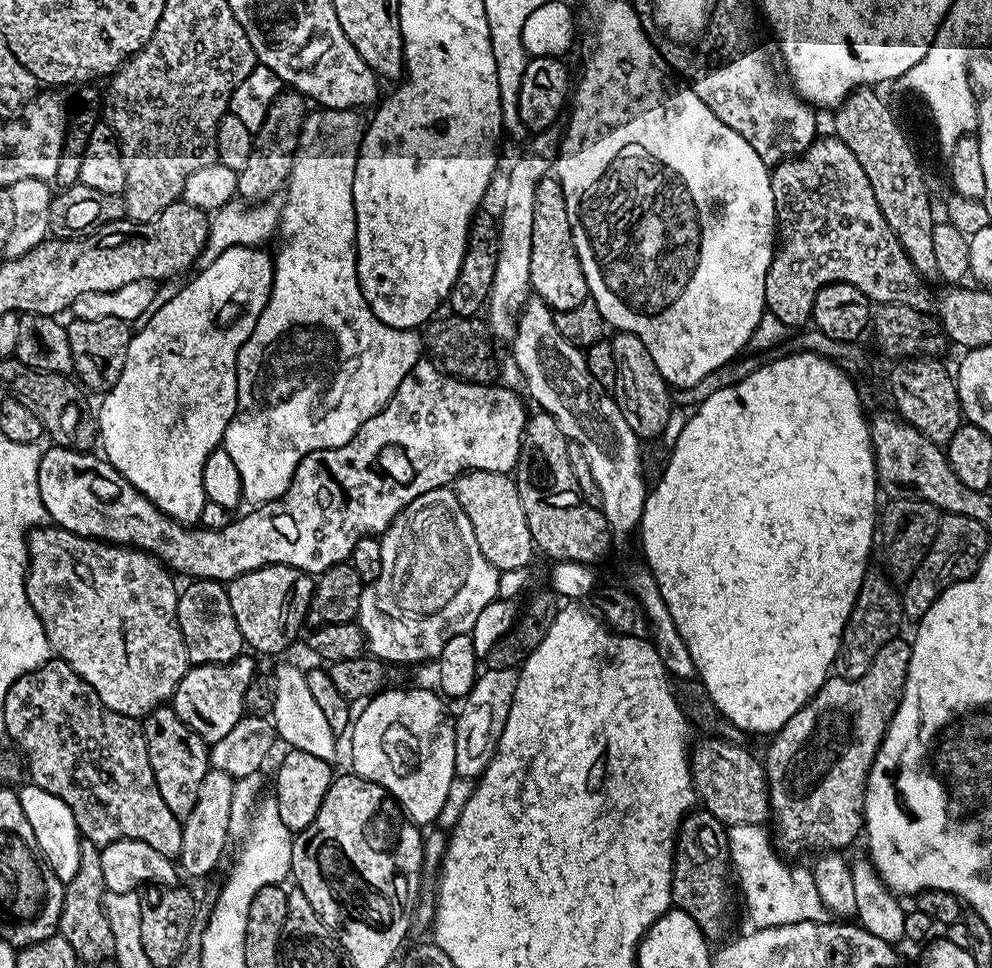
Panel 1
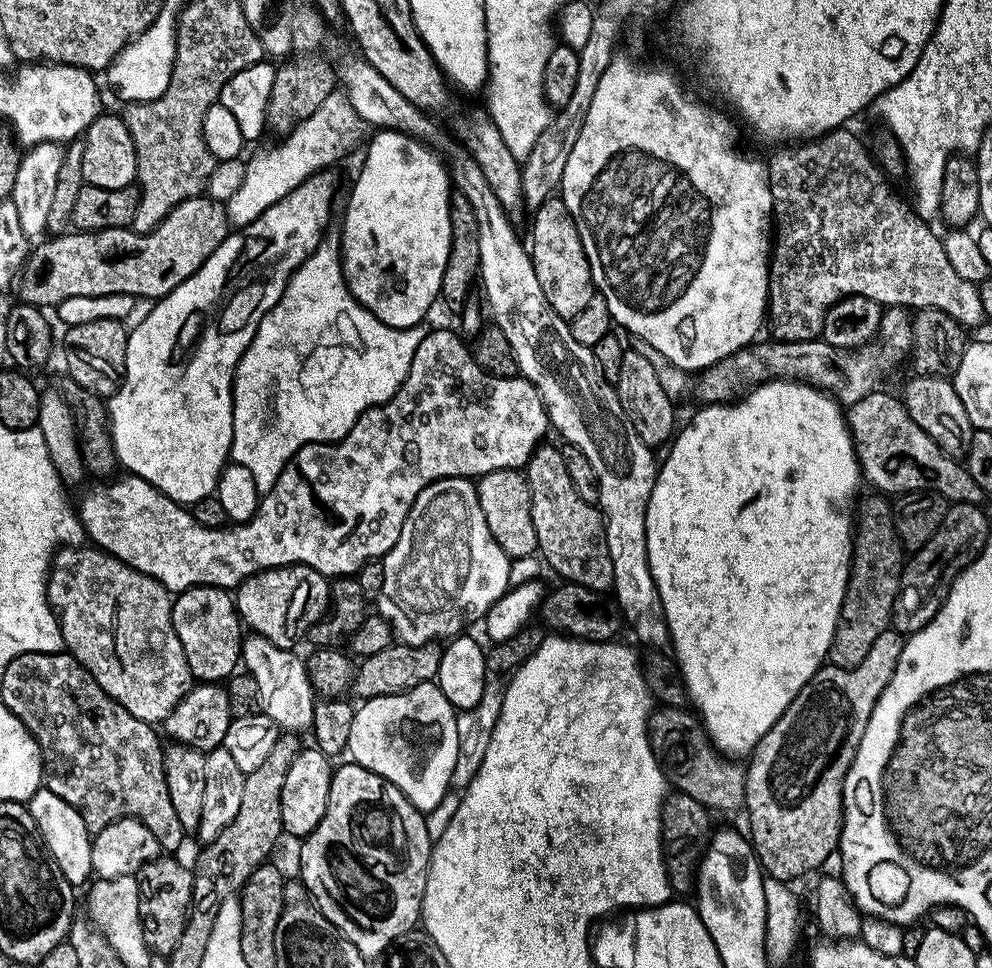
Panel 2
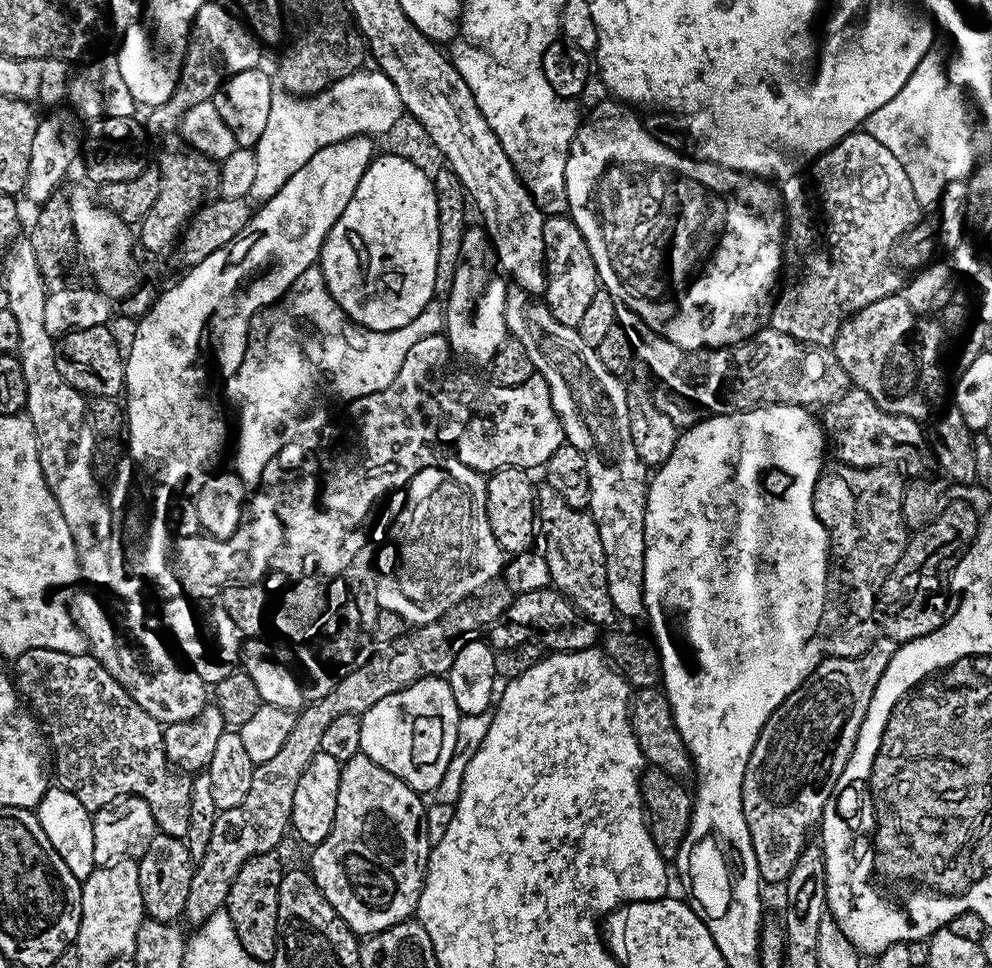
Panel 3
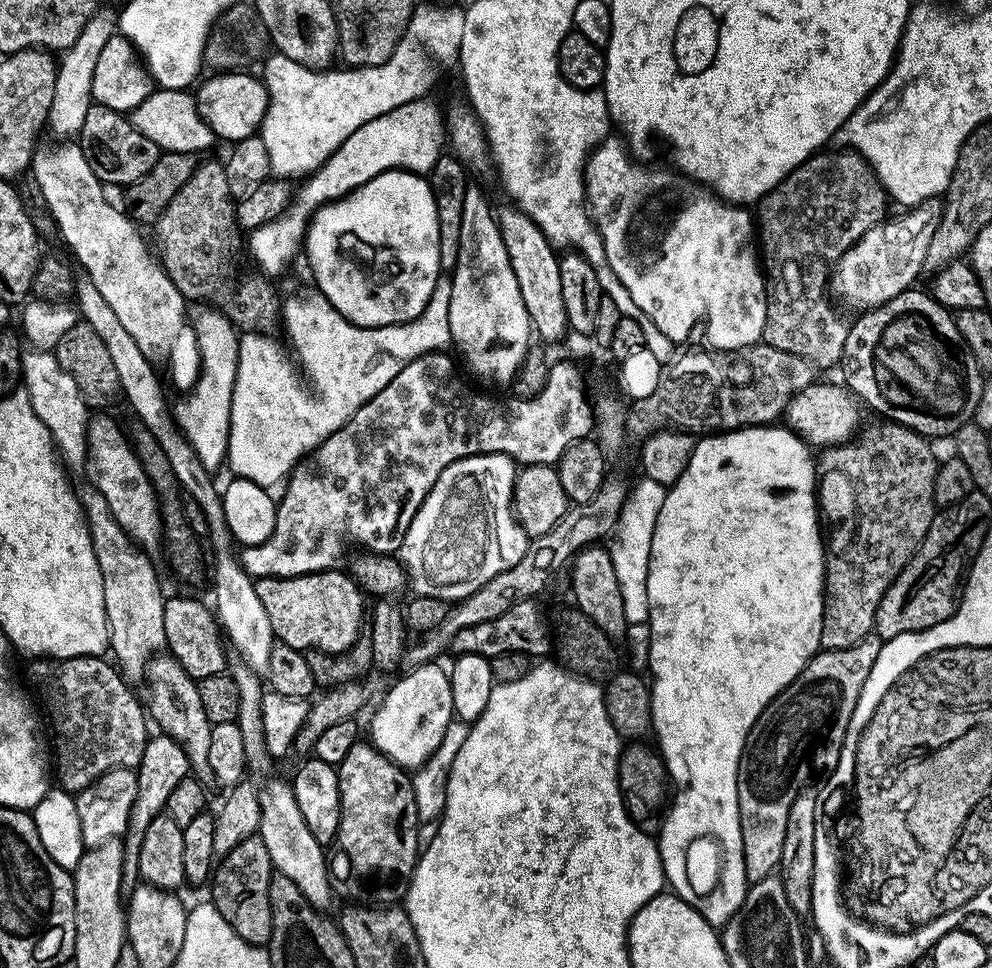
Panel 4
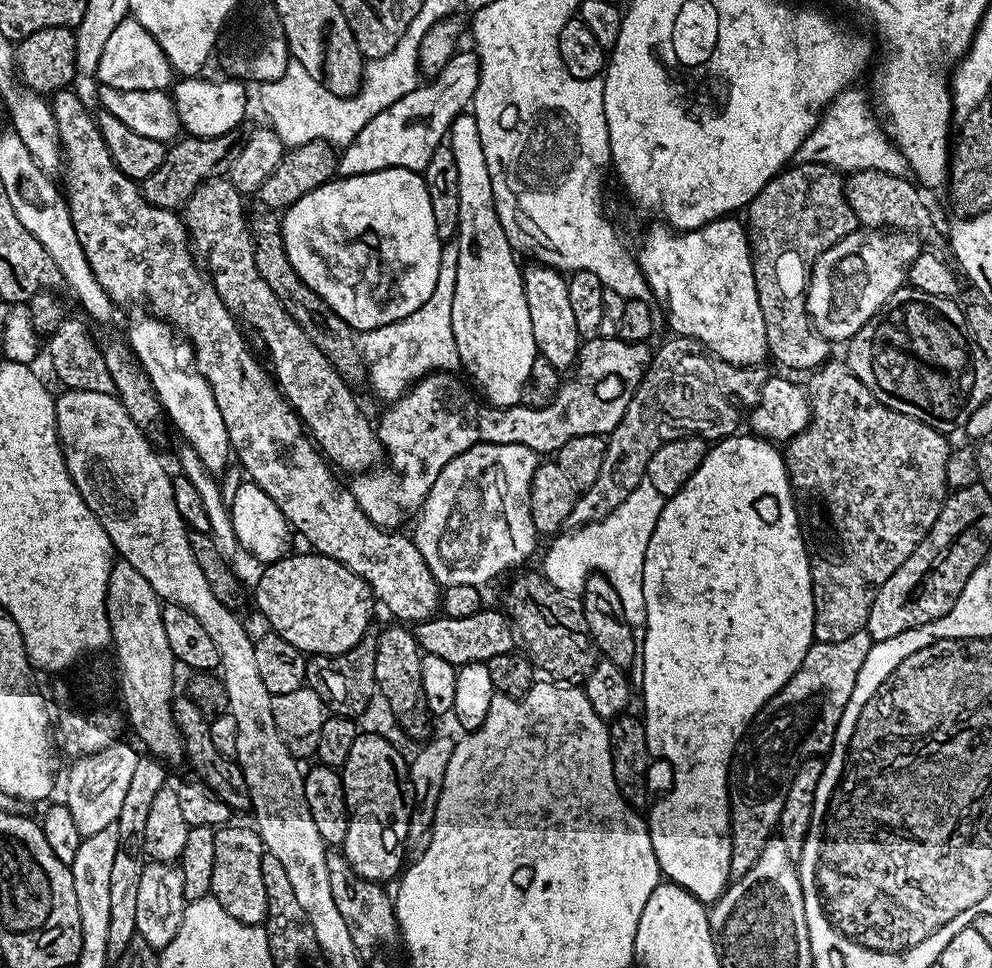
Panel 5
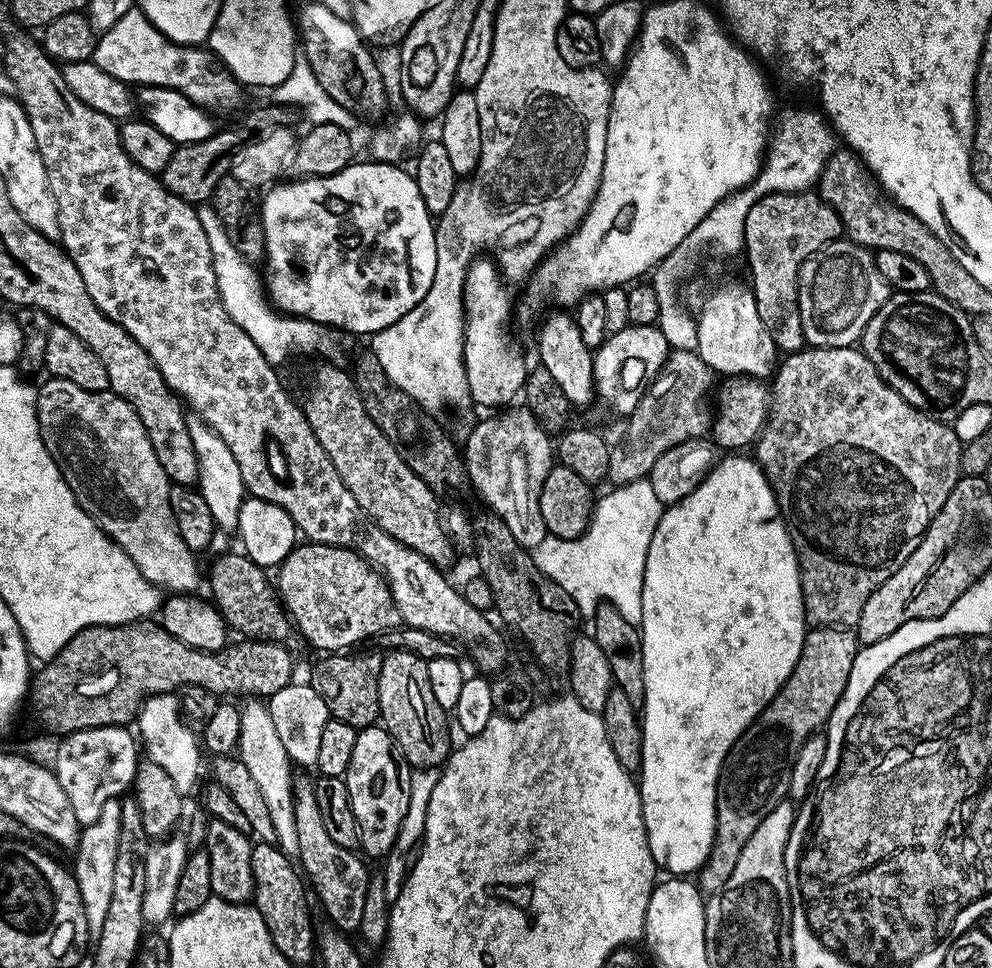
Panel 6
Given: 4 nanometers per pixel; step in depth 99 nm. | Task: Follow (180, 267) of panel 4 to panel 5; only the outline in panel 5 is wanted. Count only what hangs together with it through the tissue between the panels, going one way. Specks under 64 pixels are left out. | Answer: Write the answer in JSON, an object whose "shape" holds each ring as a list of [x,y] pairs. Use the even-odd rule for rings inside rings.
{"shape":[[[227,178],[208,180],[202,186],[198,186],[182,209],[182,219],[191,243],[197,253],[208,252],[207,275],[216,288],[218,298],[228,307],[228,311],[236,317],[237,321],[244,323],[245,320],[250,327],[260,331],[260,336],[264,339],[264,348],[272,355],[270,372],[274,377],[274,383],[280,389],[288,407],[300,417],[303,427],[310,433],[316,447],[341,473],[342,471],[348,472],[347,474],[367,473],[375,469],[379,465],[376,463],[379,460],[381,463],[382,460],[380,437],[376,435],[373,421],[370,422],[364,417],[363,410],[356,405],[356,400],[352,397],[353,389],[344,377],[338,374],[338,370],[332,368],[332,363],[328,361],[326,354],[322,354],[322,350],[314,346],[306,330],[302,330],[302,326],[294,322],[294,318],[284,309],[282,302],[278,302],[274,290],[266,286],[266,278],[258,274],[256,248],[252,244],[252,231],[248,228],[244,200],[242,193]]]}

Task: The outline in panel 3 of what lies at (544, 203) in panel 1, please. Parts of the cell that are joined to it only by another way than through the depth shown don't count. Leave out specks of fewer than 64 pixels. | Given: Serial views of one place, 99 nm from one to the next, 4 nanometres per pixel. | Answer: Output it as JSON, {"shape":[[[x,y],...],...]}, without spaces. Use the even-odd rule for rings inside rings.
{"shape":[[[567,214],[545,219],[544,245],[544,271],[548,274],[548,285],[542,293],[543,303],[547,304],[554,318],[563,326],[579,329],[594,294],[602,286],[598,266],[594,266],[594,254],[590,254],[590,246],[586,246],[582,230],[578,230],[572,217]]]}

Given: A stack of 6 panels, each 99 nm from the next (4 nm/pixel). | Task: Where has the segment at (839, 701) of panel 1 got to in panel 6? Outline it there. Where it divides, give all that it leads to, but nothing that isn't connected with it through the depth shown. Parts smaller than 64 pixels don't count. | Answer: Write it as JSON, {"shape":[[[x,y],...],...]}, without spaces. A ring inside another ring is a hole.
{"shape":[[[817,628],[805,631],[802,654],[780,693],[760,712],[756,721],[736,740],[736,745],[728,751],[727,758],[720,771],[720,781],[716,787],[716,833],[710,854],[698,873],[698,887],[701,893],[711,894],[722,890],[730,874],[734,874],[734,866],[742,854],[742,846],[750,842],[750,834],[758,830],[762,818],[774,810],[788,796],[790,774],[796,761],[798,750],[806,738],[812,733],[821,731],[832,716],[834,706],[842,698],[846,690],[846,682],[850,678],[850,670],[854,666],[854,658],[858,651],[855,631],[847,628]]]}

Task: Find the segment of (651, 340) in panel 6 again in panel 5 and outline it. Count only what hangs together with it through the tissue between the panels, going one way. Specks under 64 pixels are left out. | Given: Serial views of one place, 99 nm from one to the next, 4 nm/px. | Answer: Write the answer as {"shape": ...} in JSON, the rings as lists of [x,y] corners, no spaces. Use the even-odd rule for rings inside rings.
{"shape":[[[599,335],[594,340],[583,341],[580,345],[579,353],[576,357],[576,363],[574,365],[574,371],[572,377],[565,379],[560,386],[559,394],[554,398],[552,404],[547,404],[544,408],[526,408],[523,406],[517,406],[514,408],[494,408],[491,406],[483,406],[480,408],[481,401],[471,396],[462,385],[455,379],[455,375],[446,372],[433,372],[430,376],[425,376],[423,380],[417,380],[403,396],[396,397],[387,405],[388,408],[380,416],[380,424],[375,425],[376,435],[380,437],[380,447],[383,455],[386,457],[386,464],[388,460],[388,469],[384,473],[380,473],[380,470],[373,471],[371,474],[356,474],[351,477],[350,487],[354,498],[358,502],[358,506],[362,506],[364,513],[370,518],[370,522],[374,522],[379,528],[387,528],[389,530],[399,529],[401,526],[400,520],[404,520],[408,515],[419,513],[420,509],[424,507],[424,499],[427,498],[429,490],[434,486],[434,482],[438,478],[440,471],[450,463],[452,459],[458,454],[462,454],[466,450],[470,450],[476,444],[517,444],[518,446],[530,446],[530,450],[534,450],[538,454],[555,454],[558,449],[561,448],[566,442],[570,442],[570,438],[578,438],[579,436],[603,436],[607,437],[609,432],[614,431],[618,426],[618,422],[622,422],[622,414],[626,414],[626,406],[630,406],[630,398],[635,394],[636,387],[639,386],[640,381],[644,379],[644,373],[646,371],[646,365],[650,359],[649,345],[643,344],[631,344],[625,340],[619,338],[609,338],[607,336]]]}

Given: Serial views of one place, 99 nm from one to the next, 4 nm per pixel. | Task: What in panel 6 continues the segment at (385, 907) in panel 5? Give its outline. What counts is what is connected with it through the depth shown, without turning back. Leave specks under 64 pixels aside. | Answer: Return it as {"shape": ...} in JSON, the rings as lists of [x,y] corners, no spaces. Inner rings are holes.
{"shape":[[[297,779],[294,784],[294,826],[298,826],[298,862],[310,883],[311,891],[312,888],[316,891],[325,914],[332,919],[331,927],[341,933],[352,934],[359,929],[362,922],[370,869],[368,870],[363,864],[365,861],[353,849],[338,846],[338,842],[330,838],[325,824],[322,823],[322,810],[318,810],[318,802],[314,798],[315,789],[315,783],[311,779]]]}

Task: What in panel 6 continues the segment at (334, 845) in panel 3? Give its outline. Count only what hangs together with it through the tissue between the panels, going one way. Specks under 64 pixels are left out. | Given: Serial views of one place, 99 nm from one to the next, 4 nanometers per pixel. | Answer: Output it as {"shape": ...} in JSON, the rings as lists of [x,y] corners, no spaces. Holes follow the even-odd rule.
{"shape":[[[383,726],[361,728],[357,731],[354,758],[350,758],[346,779],[348,801],[356,819],[356,831],[360,834],[358,848],[365,857],[384,858],[394,846],[399,826],[402,825],[407,806],[410,804],[412,774],[413,769],[404,760],[395,742]]]}

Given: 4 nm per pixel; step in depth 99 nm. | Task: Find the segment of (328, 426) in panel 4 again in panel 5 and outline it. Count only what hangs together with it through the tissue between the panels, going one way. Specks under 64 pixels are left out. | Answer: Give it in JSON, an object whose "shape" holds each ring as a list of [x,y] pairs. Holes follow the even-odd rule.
{"shape":[[[448,242],[441,247],[438,282],[434,294],[406,318],[381,328],[363,333],[362,351],[366,380],[384,402],[391,402],[403,396],[417,380],[433,372],[455,373],[461,367],[458,346],[452,333],[452,303],[454,302],[454,282],[456,281],[456,263],[458,254],[455,243]]]}

